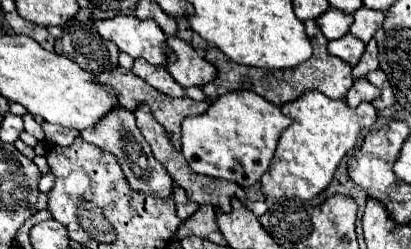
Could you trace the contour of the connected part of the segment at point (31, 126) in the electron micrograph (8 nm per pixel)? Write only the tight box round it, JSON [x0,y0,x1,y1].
[22,114,44,140]

